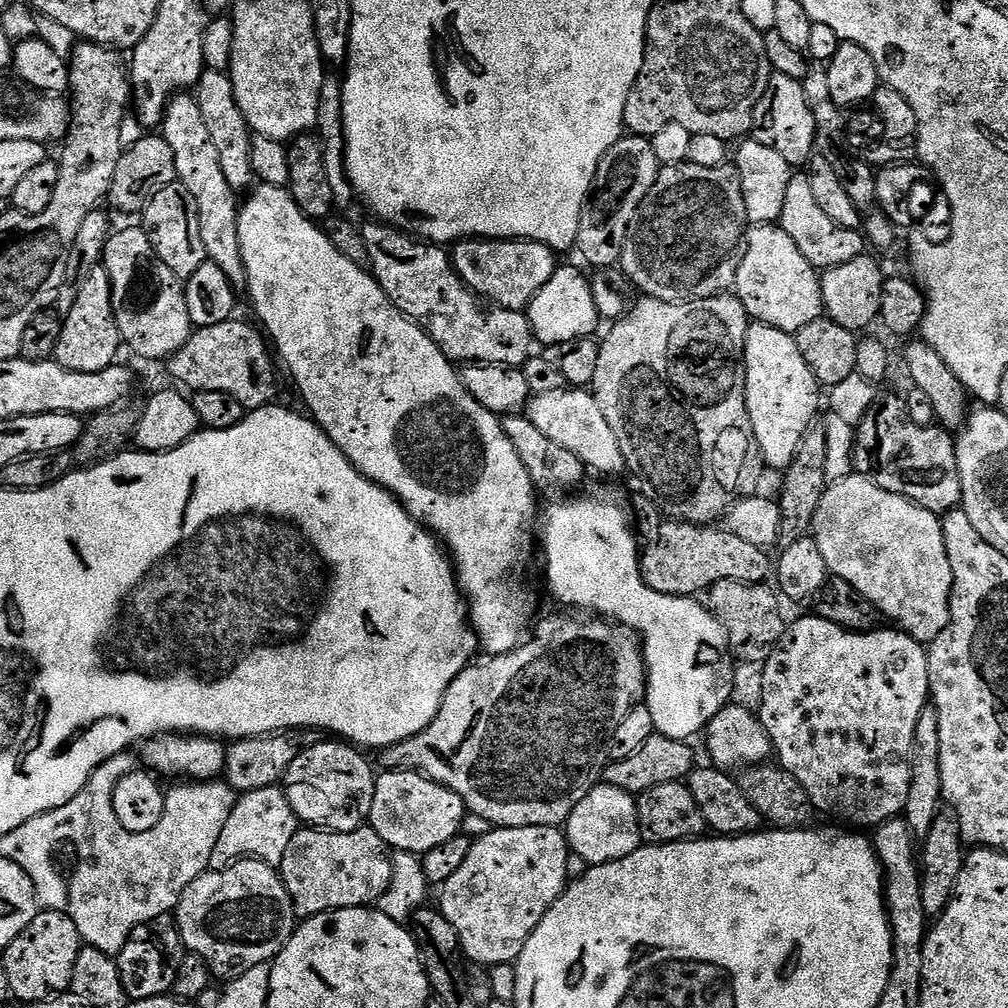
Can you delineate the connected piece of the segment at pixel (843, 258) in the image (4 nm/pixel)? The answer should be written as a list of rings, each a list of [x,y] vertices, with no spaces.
[[[794,174],[790,178],[790,186],[786,186],[786,206],[782,206],[778,224],[786,234],[790,234],[794,246],[798,246],[798,250],[802,250],[804,257],[818,270],[837,268],[854,258],[865,255],[865,237],[857,229],[843,228],[830,222],[829,216],[822,211],[822,206],[818,206],[814,198],[811,175]]]

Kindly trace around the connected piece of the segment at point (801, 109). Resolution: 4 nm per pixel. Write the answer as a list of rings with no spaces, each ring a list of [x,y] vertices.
[[[779,74],[773,75],[768,93],[758,102],[754,122],[752,123],[751,139],[762,142],[762,146],[770,146],[770,150],[778,150],[782,158],[793,166],[807,165],[813,159],[816,147],[816,127],[814,114],[806,103],[804,85],[794,78],[786,78]]]

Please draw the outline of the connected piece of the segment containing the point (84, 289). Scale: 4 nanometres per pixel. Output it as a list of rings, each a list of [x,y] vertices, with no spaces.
[[[102,266],[90,270],[90,278],[83,280],[79,287],[80,294],[72,310],[68,316],[63,317],[62,338],[58,338],[54,359],[71,372],[94,374],[117,363],[116,355],[119,354],[120,348],[122,349],[122,341],[112,305],[112,287],[108,271]]]

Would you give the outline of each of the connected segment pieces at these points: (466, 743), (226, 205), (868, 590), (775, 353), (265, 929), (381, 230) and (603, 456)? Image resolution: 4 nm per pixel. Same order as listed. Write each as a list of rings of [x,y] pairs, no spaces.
[[[584,618],[588,620],[564,620],[560,624],[560,632],[552,624],[548,624],[540,632],[540,637],[533,644],[524,644],[513,652],[504,652],[485,664],[477,663],[464,669],[464,673],[448,687],[444,701],[434,722],[420,732],[396,744],[392,748],[383,749],[379,753],[380,768],[384,770],[404,769],[407,772],[419,772],[428,780],[449,788],[458,798],[464,800],[469,813],[481,816],[497,828],[521,828],[522,826],[557,826],[567,825],[570,814],[590,790],[601,783],[602,773],[606,767],[606,745],[612,739],[612,733],[630,714],[630,710],[645,699],[648,690],[648,670],[644,663],[642,641],[631,628],[623,627],[603,618]]]
[[[178,94],[173,97],[164,116],[162,135],[174,150],[176,178],[190,194],[194,194],[194,202],[198,202],[198,214],[202,226],[202,242],[206,246],[208,260],[230,278],[233,288],[244,290],[249,287],[248,267],[244,264],[242,242],[238,232],[241,201],[238,193],[226,182],[222,174],[217,147],[210,138],[209,127],[199,110],[197,97],[192,94]]]
[[[851,474],[844,479],[829,483],[824,491],[824,497],[818,504],[817,513],[814,514],[811,535],[814,537],[818,550],[822,550],[822,558],[826,558],[826,566],[829,573],[835,579],[850,582],[850,586],[854,586],[854,590],[858,590],[858,594],[866,597],[872,607],[876,609],[881,617],[889,616],[893,620],[893,625],[899,626],[908,635],[920,641],[921,644],[927,646],[938,638],[938,634],[942,634],[942,630],[946,630],[946,626],[950,622],[950,594],[952,593],[952,567],[950,566],[950,558],[946,554],[946,542],[944,541],[944,526],[939,515],[931,512],[921,505],[916,504],[912,500],[900,494],[890,494],[889,490],[884,490],[877,486],[875,482],[866,476],[859,474]]]
[[[759,322],[749,323],[748,337],[745,342],[744,364],[746,372],[746,386],[748,387],[748,389],[745,390],[746,406],[748,407],[748,413],[750,414],[750,422],[752,423],[754,434],[756,435],[756,441],[760,447],[760,455],[763,463],[767,465],[767,467],[769,464],[772,468],[787,470],[795,459],[804,437],[809,432],[809,429],[813,427],[814,421],[812,421],[812,419],[815,418],[816,411],[820,408],[820,392],[822,393],[821,385],[817,384],[814,374],[810,370],[810,366],[806,366],[806,358],[802,358],[802,350],[798,350],[795,335],[783,332],[777,328],[772,328],[768,324],[761,324]]]
[[[256,859],[237,860],[231,867],[222,869],[220,872],[206,871],[199,876],[194,882],[190,882],[190,886],[186,886],[186,890],[180,899],[180,905],[174,910],[174,917],[176,916],[176,928],[180,931],[180,940],[188,947],[187,951],[193,956],[202,958],[208,963],[208,969],[212,971],[213,977],[224,979],[224,982],[231,982],[239,978],[242,974],[246,974],[246,970],[254,970],[254,966],[259,964],[268,964],[276,959],[284,947],[286,942],[290,939],[293,932],[298,927],[298,917],[296,914],[296,907],[292,905],[292,899],[288,891],[284,889],[284,883],[280,881],[280,873],[275,867],[272,867],[266,861]]]
[[[371,223],[363,225],[362,231],[366,247],[370,250],[371,261],[374,262],[372,275],[380,283],[380,288],[390,298],[393,306],[399,312],[403,312],[409,320],[416,321],[427,332],[429,338],[444,351],[449,360],[453,362],[464,360],[465,365],[498,364],[506,368],[519,369],[534,356],[532,324],[524,312],[498,308],[483,298],[477,298],[452,267],[452,257],[443,247],[425,242],[400,231],[399,228],[391,228],[388,224]]]
[[[569,389],[546,395],[537,395],[530,404],[530,418],[546,438],[558,442],[565,450],[570,450],[585,467],[600,474],[614,476],[627,469],[621,443],[615,437],[610,422],[603,417],[602,408],[595,395],[585,389]]]

